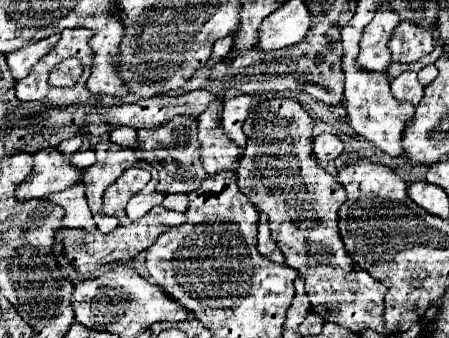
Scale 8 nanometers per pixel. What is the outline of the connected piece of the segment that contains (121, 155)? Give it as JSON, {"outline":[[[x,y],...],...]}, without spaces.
{"outline":[[[102,140],[92,150],[96,152],[96,162],[90,168],[86,168],[82,182],[86,186],[88,206],[92,210],[92,216],[96,220],[96,226],[100,232],[112,232],[116,228],[116,224],[112,224],[114,220],[110,216],[102,214],[102,196],[104,196],[106,188],[110,184],[114,184],[114,180],[118,180],[118,176],[122,176],[122,172],[126,168],[138,166],[138,168],[150,170],[152,180],[150,180],[148,194],[154,196],[154,202],[160,202],[160,194],[156,192],[156,184],[158,184],[156,170],[146,162],[136,162],[134,152],[130,148],[118,148],[116,144]]]}

